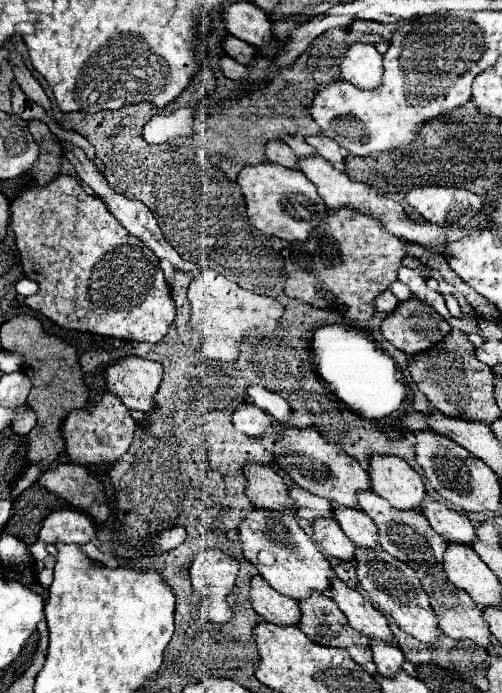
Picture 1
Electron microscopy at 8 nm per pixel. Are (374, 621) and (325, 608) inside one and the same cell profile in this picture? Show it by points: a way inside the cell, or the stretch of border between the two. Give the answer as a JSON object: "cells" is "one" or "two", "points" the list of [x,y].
{"cells":"two","points":[[328,594],[335,601],[337,607],[345,614],[349,625],[363,635],[367,635],[370,639]]}

